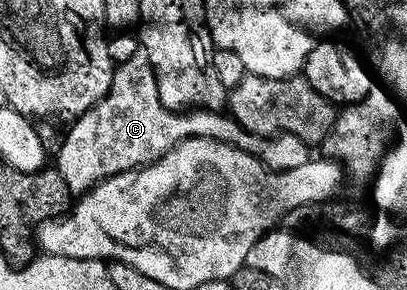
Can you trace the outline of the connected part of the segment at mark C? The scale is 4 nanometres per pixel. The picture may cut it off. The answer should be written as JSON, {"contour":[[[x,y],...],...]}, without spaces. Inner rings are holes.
{"contour":[[[138,48],[126,62],[117,62],[113,71],[113,79],[109,90],[100,98],[90,110],[76,119],[77,122],[65,134],[65,143],[57,154],[55,168],[63,176],[74,195],[81,196],[93,189],[98,182],[106,178],[113,178],[117,174],[124,174],[126,170],[136,170],[149,165],[149,146],[170,146],[188,137],[208,137],[217,141],[226,142],[245,153],[256,156],[268,169],[276,172],[290,170],[309,161],[308,145],[301,138],[293,134],[279,134],[262,136],[251,134],[226,113],[205,110],[209,108],[195,108],[189,114],[172,114],[170,107],[162,102],[157,91],[157,81],[153,69],[144,50]]]}

